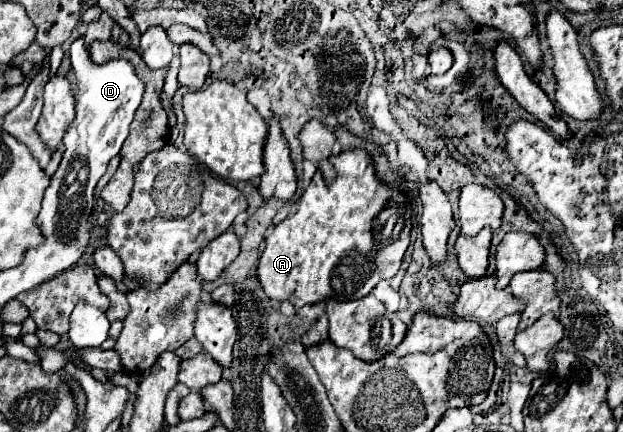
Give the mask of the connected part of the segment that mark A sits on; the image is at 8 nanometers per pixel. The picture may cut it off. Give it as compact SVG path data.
M362 148L346 150L338 156L330 156L330 164L336 170L334 184L326 186L322 174L314 174L310 186L300 198L296 214L276 224L274 232L268 234L258 264L258 280L266 296L278 302L288 300L296 310L306 304L320 304L324 300L348 302L368 296L380 280L388 280L398 272L402 256L410 244L410 202L400 190L388 188L376 178L374 162L368 152Z

